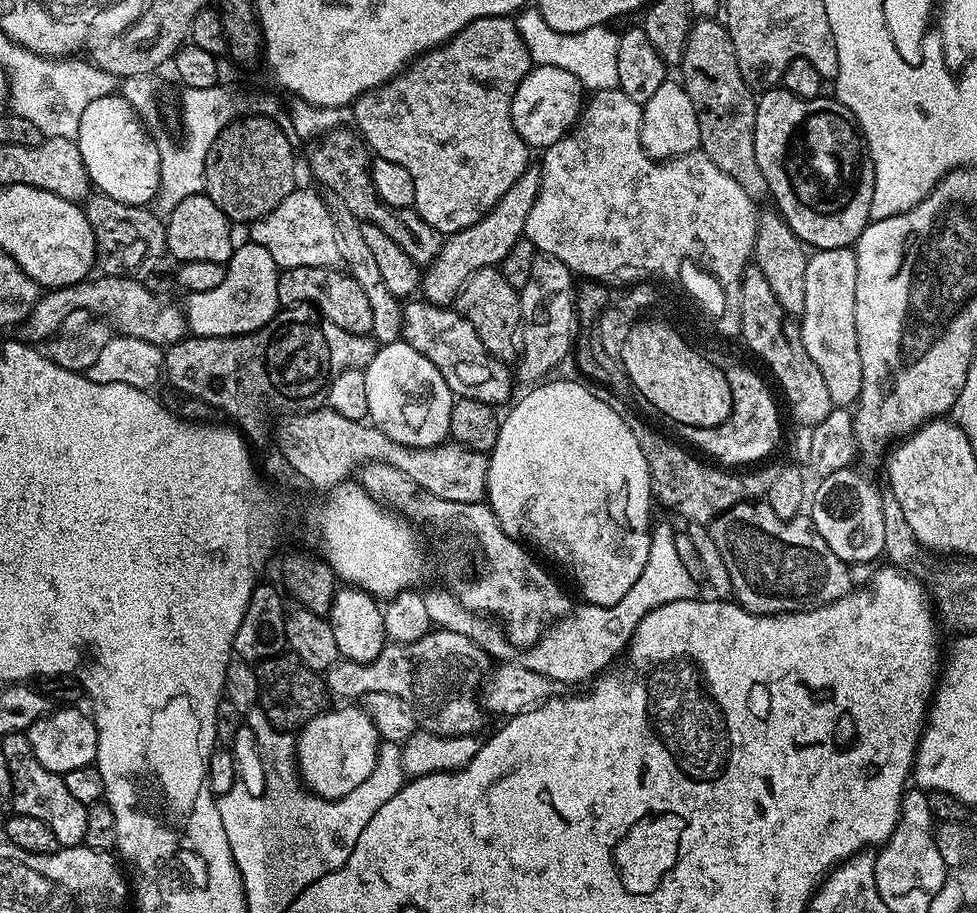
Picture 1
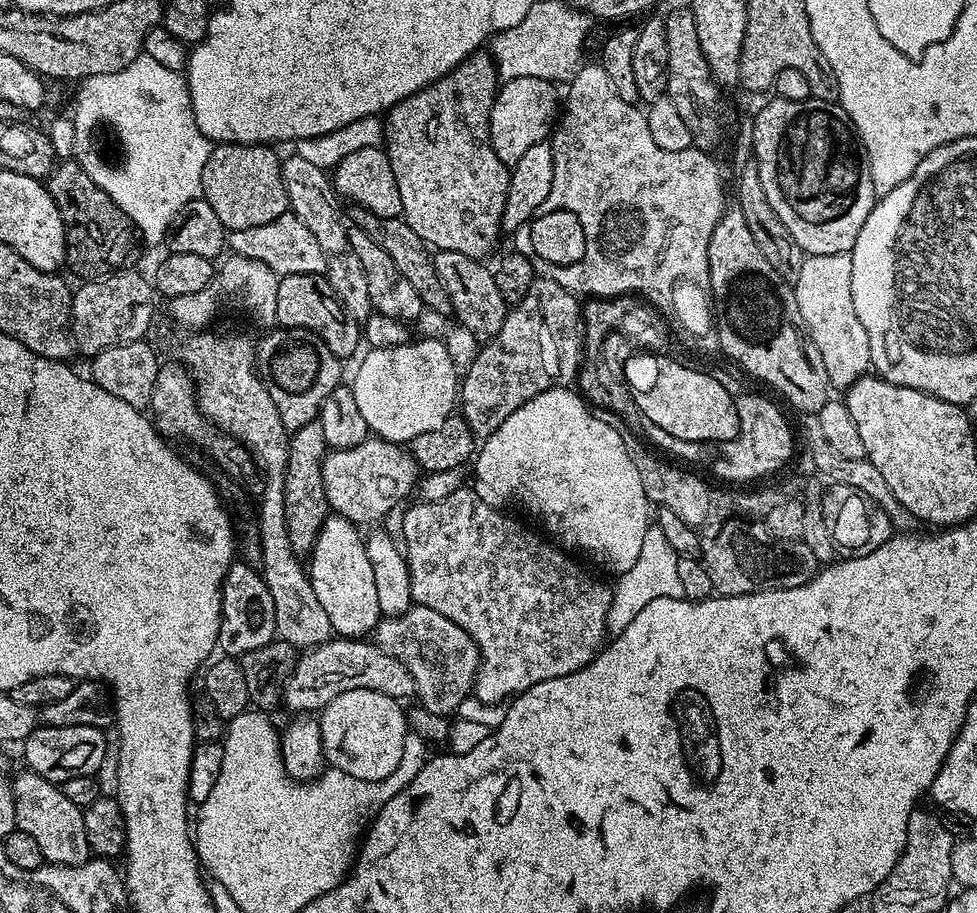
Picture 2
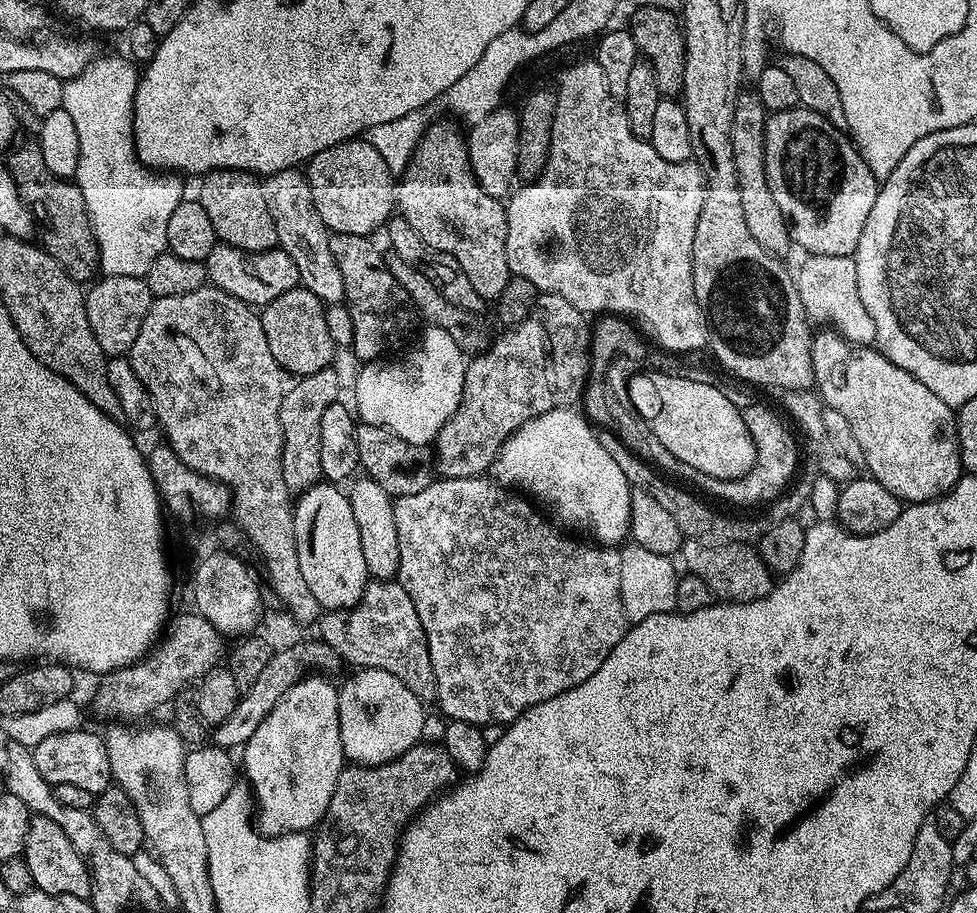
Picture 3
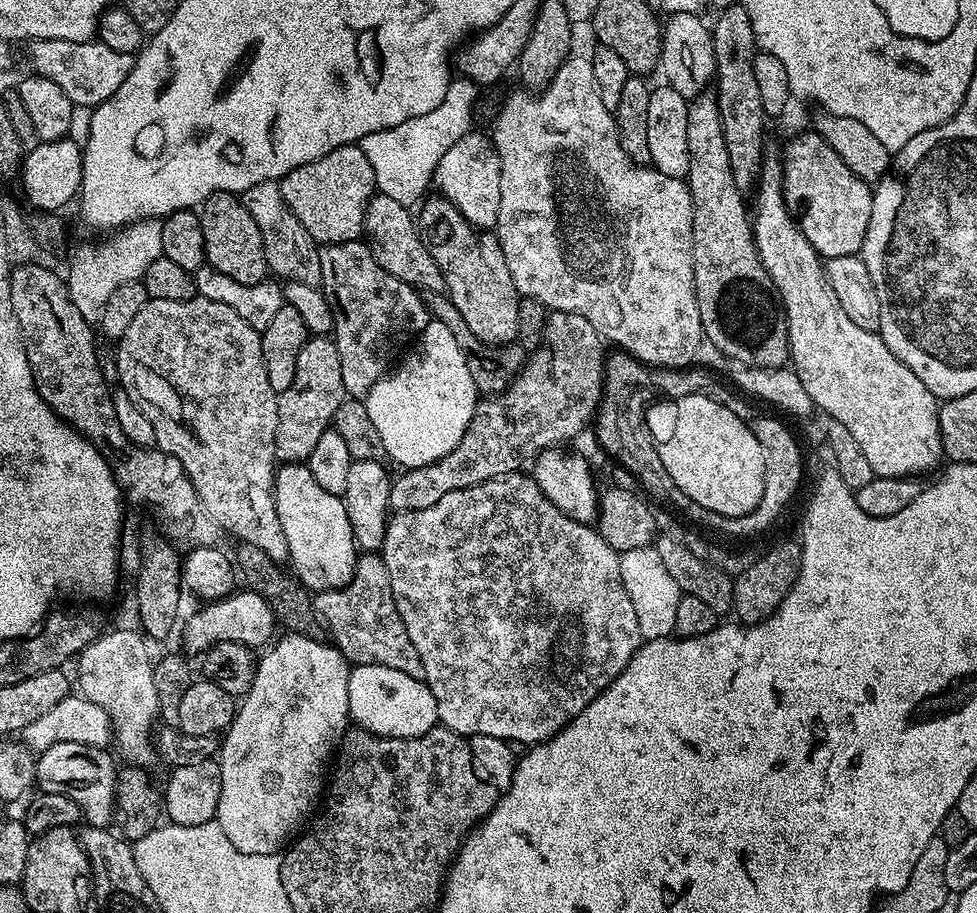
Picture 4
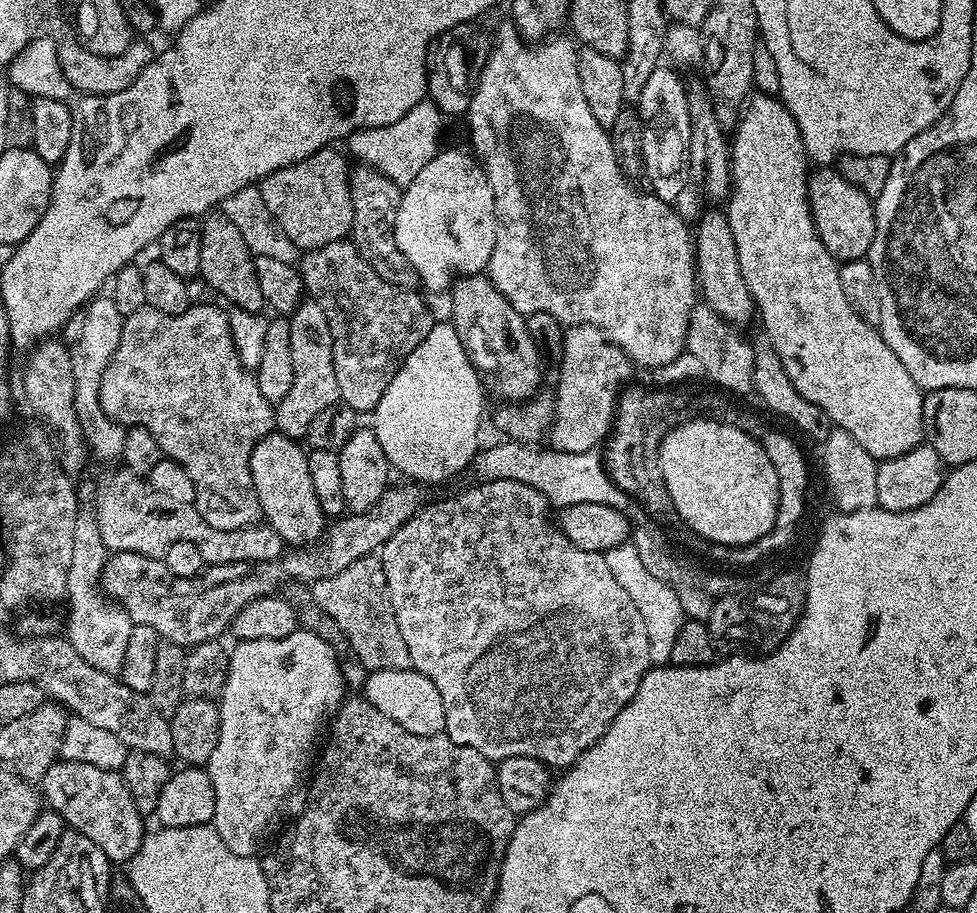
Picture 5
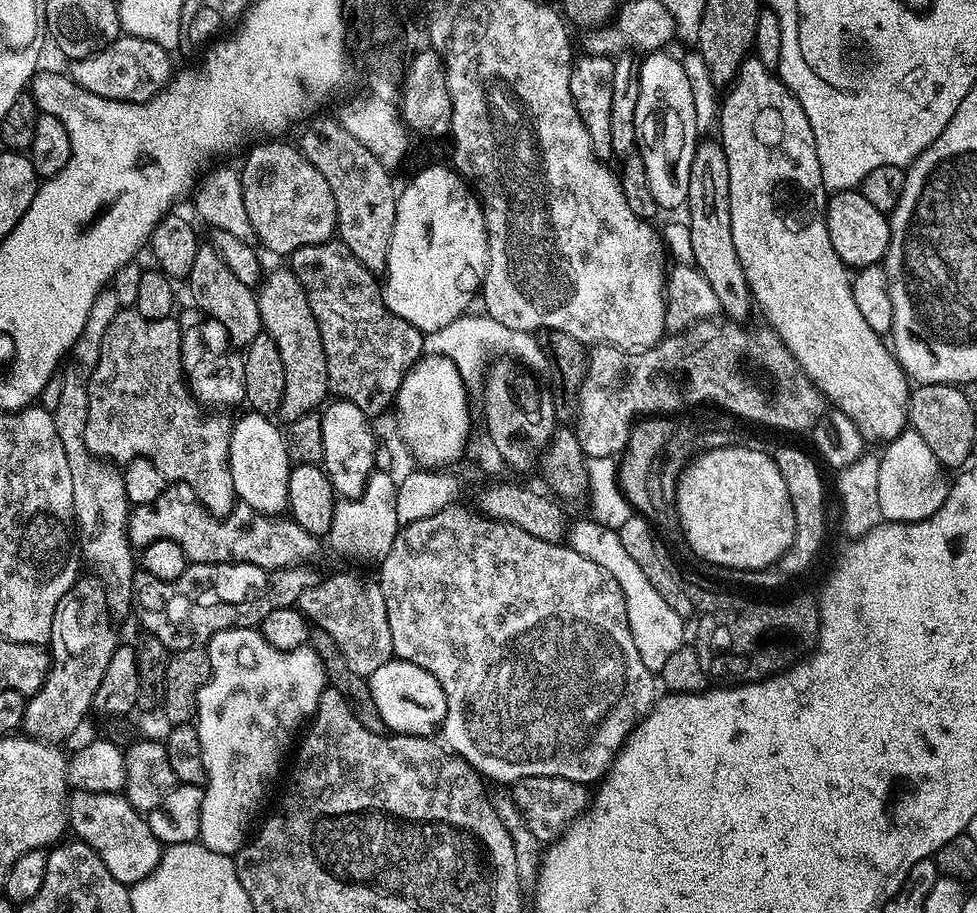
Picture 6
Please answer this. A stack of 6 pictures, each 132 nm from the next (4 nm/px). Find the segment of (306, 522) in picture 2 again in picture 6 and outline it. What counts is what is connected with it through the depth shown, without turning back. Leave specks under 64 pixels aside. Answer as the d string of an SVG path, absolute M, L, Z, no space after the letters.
M291 267L276 268L261 279L256 301L260 311L260 327L274 338L282 354L282 366L286 370L286 390L282 394L279 419L291 422L316 412L330 396L326 350L322 350L322 334L318 330L314 310L310 310L306 290L302 290L302 282L298 282Z

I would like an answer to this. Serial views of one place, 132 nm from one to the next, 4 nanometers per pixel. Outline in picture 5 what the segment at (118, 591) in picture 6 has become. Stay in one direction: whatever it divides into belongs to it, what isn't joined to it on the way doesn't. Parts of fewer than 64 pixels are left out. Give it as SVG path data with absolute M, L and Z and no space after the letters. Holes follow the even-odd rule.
M98 294L88 301L83 309L82 330L78 340L71 344L72 369L74 370L74 410L84 431L88 451L100 460L120 460L125 429L115 420L108 419L100 408L100 387L102 374L106 366L110 366L110 358L114 358L114 350L118 350L118 338L122 338L124 316L114 306L111 295ZM81 511L74 522L74 558L70 558L70 574L68 575L68 632L66 639L72 643L74 650L94 670L102 670L113 674L119 673L122 658L126 658L126 646L130 642L132 620L126 610L114 600L109 600L100 587L100 575L104 563L109 558L108 547L102 542L102 534L98 534L98 522L91 511Z

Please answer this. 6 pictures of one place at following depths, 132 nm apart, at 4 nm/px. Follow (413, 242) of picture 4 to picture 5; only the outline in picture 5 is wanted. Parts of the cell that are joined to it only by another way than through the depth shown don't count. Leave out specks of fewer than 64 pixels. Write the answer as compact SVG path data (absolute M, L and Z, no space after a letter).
M367 166L353 167L348 181L350 198L354 202L354 222L350 233L352 243L360 251L362 258L366 258L370 266L374 266L374 274L386 278L386 282L399 288L412 288L417 283L417 274L402 250L398 250L398 242L394 238L402 189L390 182L390 178L383 176L378 169Z

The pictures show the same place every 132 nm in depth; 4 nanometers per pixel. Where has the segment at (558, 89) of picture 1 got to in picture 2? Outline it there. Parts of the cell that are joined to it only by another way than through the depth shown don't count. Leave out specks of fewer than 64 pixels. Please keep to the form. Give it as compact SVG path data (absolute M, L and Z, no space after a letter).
M514 78L505 80L496 89L496 97L492 100L492 109L490 110L490 142L494 154L503 164L514 166L526 150L535 144L543 144L551 137L554 131L554 125L558 120L558 96L556 100L557 85L550 80L542 78Z

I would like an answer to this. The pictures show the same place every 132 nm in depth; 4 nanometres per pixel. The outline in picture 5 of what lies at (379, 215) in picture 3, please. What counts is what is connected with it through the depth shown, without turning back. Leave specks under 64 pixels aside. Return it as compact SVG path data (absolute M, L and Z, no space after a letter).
M332 146L323 148L320 152L310 154L310 158L302 158L302 162L294 162L290 166L274 170L274 174L259 181L258 187L262 194L262 202L266 202L266 210L270 210L272 219L284 231L286 238L290 238L290 242L296 244L297 249L321 248L326 246L326 242L338 242L351 233L354 222L354 202L350 198L348 181L349 157L343 151L340 153L335 152L336 150Z

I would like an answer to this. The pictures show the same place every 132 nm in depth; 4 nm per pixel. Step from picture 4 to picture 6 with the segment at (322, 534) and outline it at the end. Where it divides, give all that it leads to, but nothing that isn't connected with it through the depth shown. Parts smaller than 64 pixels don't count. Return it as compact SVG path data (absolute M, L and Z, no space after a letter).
M260 412L245 413L233 423L230 438L230 476L234 478L236 498L263 516L276 518L287 509L288 483L294 465L288 457L281 425Z

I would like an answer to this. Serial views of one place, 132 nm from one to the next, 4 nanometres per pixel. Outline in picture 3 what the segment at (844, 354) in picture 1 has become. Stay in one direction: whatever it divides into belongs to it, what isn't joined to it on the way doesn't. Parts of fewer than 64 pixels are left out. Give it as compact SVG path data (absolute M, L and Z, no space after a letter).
M834 254L805 255L803 259L800 269L795 269L794 279L809 321L827 326L831 331L837 332L843 340L849 340L854 345L875 345L874 318L870 318L870 310L862 306L862 294L858 294L855 259L852 256Z

